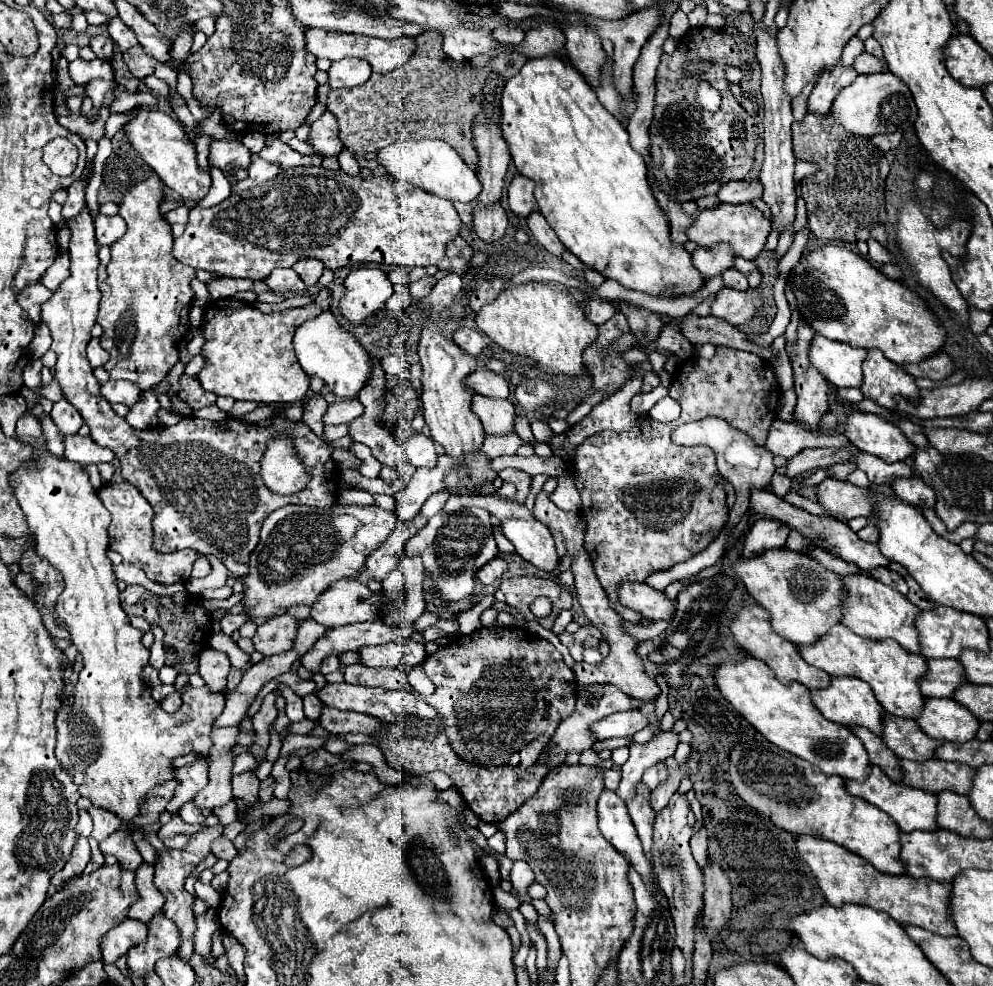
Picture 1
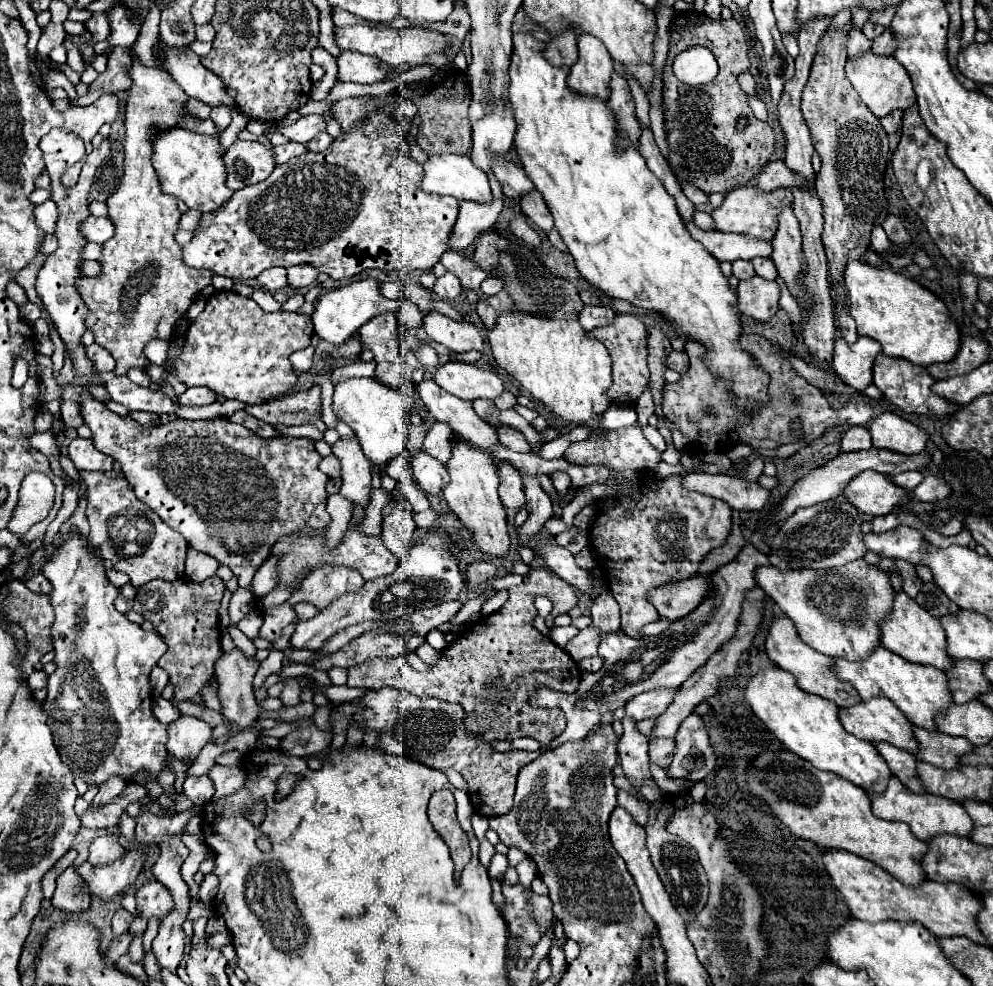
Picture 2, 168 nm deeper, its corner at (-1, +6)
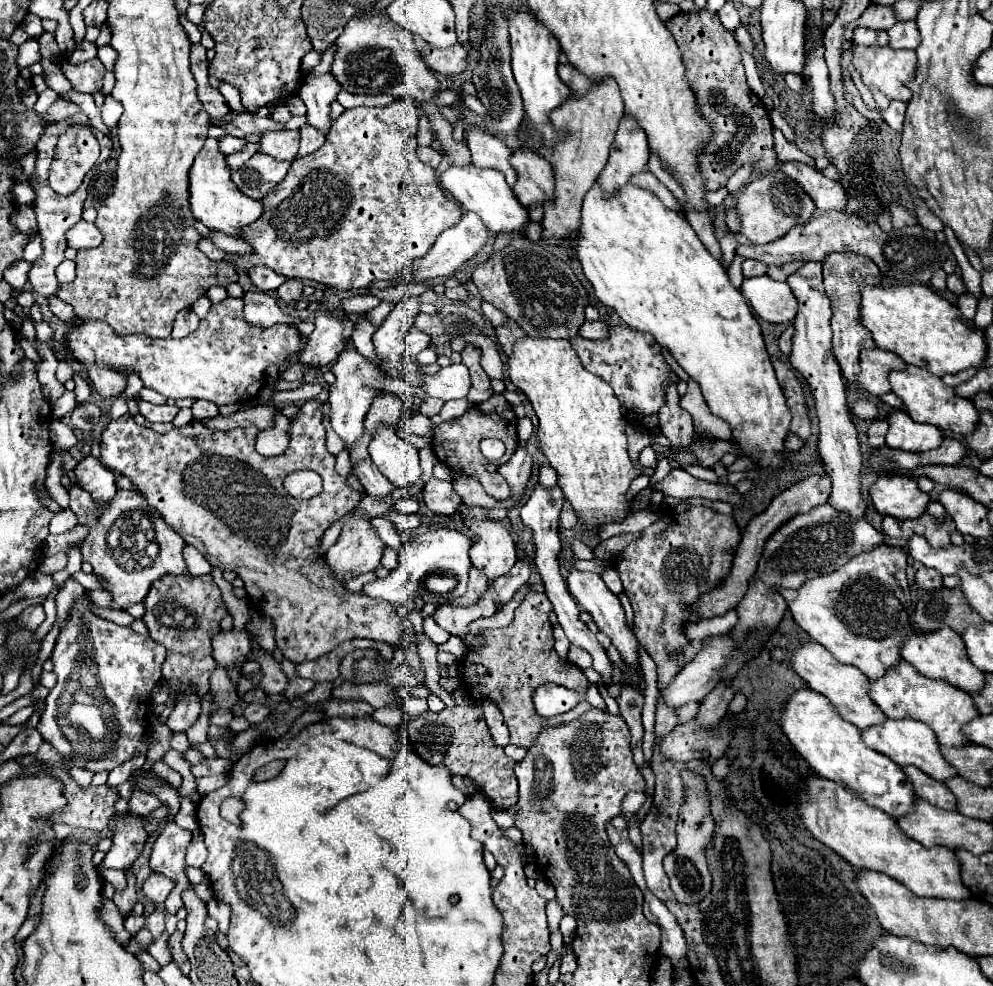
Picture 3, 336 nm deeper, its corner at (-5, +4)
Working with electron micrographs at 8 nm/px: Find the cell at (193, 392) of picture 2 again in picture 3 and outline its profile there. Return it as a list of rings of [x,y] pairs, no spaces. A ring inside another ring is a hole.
[[[196,401],[192,405],[192,415],[196,421],[200,419],[208,419],[208,417],[216,417],[218,415],[218,407],[212,403],[212,401]]]

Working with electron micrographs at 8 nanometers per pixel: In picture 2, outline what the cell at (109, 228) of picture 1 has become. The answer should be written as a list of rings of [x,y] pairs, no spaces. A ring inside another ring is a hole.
[[[90,215],[84,223],[82,223],[82,233],[88,241],[92,243],[104,243],[114,235],[114,227],[112,227],[112,219],[108,217],[94,217]]]

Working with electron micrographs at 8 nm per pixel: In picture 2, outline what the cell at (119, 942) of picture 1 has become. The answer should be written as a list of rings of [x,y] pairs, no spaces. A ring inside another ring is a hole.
[[[124,909],[116,911],[116,915],[114,915],[114,919],[112,919],[112,933],[114,933],[114,937],[124,935],[124,933],[128,931],[128,927],[130,927],[132,921],[134,921],[134,915],[132,915],[132,913],[128,913],[128,911],[124,911]]]

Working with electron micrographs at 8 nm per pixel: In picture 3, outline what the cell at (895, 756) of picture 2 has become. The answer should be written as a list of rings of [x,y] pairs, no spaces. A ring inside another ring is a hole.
[[[902,767],[904,773],[912,779],[914,783],[914,791],[920,799],[926,799],[928,803],[936,805],[936,807],[942,807],[946,811],[956,811],[958,805],[956,805],[956,797],[952,795],[952,791],[942,783],[942,781],[936,781],[932,777],[928,777],[926,773],[922,773],[918,767]]]

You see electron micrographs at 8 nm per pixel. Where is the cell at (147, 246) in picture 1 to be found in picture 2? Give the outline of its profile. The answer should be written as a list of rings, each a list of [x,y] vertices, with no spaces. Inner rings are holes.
[[[136,57],[130,75],[134,83],[126,107],[124,177],[118,191],[106,199],[116,233],[104,243],[100,257],[102,275],[96,279],[82,277],[76,283],[90,309],[86,323],[96,335],[94,341],[112,353],[116,359],[114,373],[118,377],[128,375],[130,369],[148,373],[152,361],[144,355],[144,347],[154,339],[172,341],[178,319],[186,315],[198,293],[212,283],[212,271],[194,269],[182,261],[182,249],[174,239],[180,219],[176,197],[160,191],[158,177],[150,163],[150,127],[174,127],[184,113],[182,105],[188,95],[184,95],[162,67],[144,67]]]

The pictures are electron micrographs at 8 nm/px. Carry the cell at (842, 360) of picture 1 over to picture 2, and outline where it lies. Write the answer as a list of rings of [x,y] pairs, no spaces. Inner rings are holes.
[[[836,335],[832,369],[846,385],[864,391],[872,383],[872,363],[880,351],[882,347],[874,339],[858,337],[856,343],[848,343]]]

